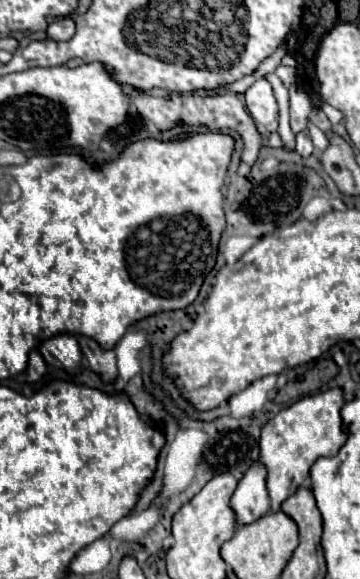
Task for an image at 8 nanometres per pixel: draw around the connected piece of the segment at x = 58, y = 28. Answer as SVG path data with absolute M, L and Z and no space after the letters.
M71 16L59 18L59 20L51 22L47 28L47 36L51 40L69 40L73 34L75 34L75 22Z

